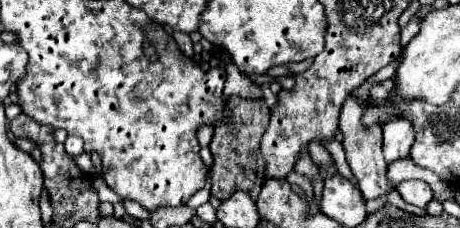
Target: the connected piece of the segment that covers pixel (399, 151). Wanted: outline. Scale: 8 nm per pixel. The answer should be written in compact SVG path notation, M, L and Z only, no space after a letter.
M395 119L383 125L383 153L385 161L391 163L395 159L403 159L409 155L409 149L415 139L415 127L409 119Z

